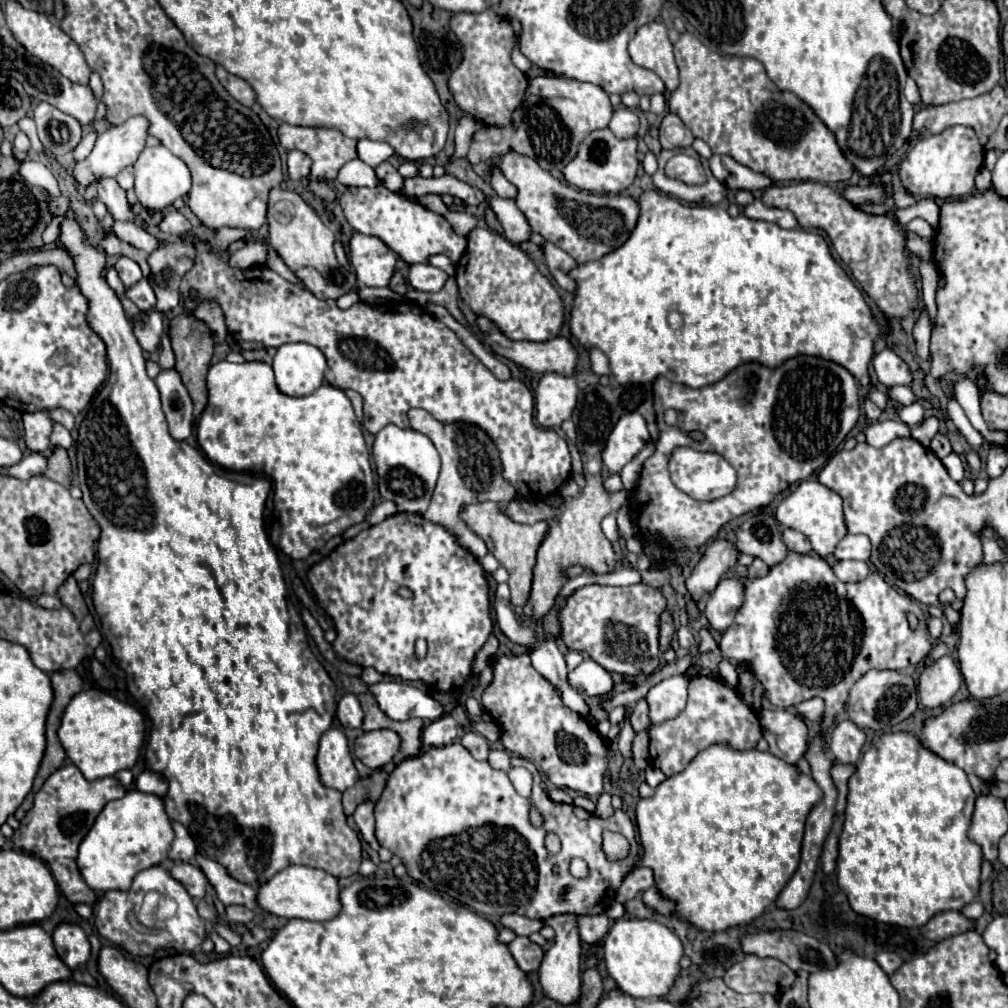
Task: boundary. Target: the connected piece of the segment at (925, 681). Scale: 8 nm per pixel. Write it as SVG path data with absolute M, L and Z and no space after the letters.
M942 656L930 668L924 668L918 682L918 696L926 708L944 706L962 684L962 672L950 656Z

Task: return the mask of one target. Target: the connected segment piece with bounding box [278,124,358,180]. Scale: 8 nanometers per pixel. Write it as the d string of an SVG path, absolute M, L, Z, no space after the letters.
M280 124L278 136L280 136L280 144L286 150L300 150L312 158L312 172L310 172L312 178L334 180L338 176L340 168L358 156L356 140L352 140L352 138L344 136L340 130L332 130L332 128L302 128L302 126L292 126L292 124Z

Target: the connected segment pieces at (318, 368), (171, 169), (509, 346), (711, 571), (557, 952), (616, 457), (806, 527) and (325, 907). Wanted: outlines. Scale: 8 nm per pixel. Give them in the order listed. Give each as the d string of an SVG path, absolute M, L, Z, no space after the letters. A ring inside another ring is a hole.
M284 344L276 352L272 368L282 394L308 396L324 380L326 358L312 344Z
M158 144L154 148L144 148L134 164L134 170L136 170L136 182L134 182L136 196L138 196L140 204L152 212L162 212L176 198L182 198L190 192L188 166L178 156L174 156L168 148L164 148L162 144Z
M478 316L476 318L476 328L480 332L486 334L486 346L492 348L492 352L532 370L532 372L540 372L540 374L546 374L546 372L558 372L562 376L572 376L576 372L576 364L578 364L578 352L576 348L572 346L572 342L564 336L556 336L552 340L546 340L546 342L514 342L514 340L508 340L488 318L484 316Z
M714 540L706 548L700 562L692 568L690 576L686 578L686 588L692 596L692 600L698 602L702 598L706 598L716 588L720 578L730 568L734 568L736 562L738 562L738 550L736 550L734 542Z
M560 914L546 920L548 926L556 930L554 946L546 952L542 966L540 966L540 984L548 998L560 1002L560 1004L572 1004L580 996L580 956L582 956L582 942L578 934L578 916L576 914Z
M630 412L618 420L602 450L604 466L610 474L618 474L650 440L646 420L638 412Z
M804 480L800 486L788 494L776 508L776 518L782 526L800 530L808 536L812 550L826 558L834 552L836 544L846 536L846 524L844 524L844 512L842 512L842 500L836 492L822 486L818 480Z
M288 866L278 872L270 882L258 888L258 904L262 910L282 918L304 918L304 920L332 920L340 912L340 884L338 878L310 866Z

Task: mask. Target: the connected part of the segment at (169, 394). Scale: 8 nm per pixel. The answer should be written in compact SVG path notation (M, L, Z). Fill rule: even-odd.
M166 370L156 378L156 386L162 400L162 412L168 422L170 436L178 442L192 436L192 400L184 388L178 372Z

